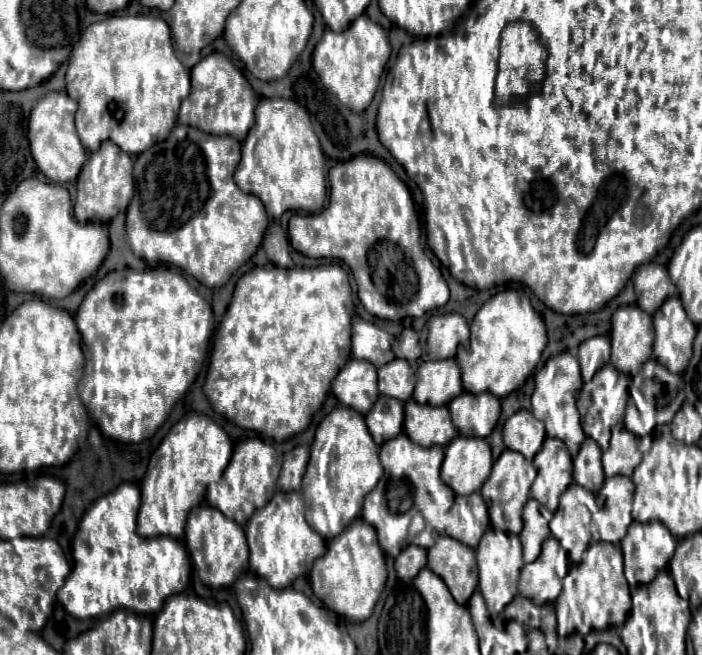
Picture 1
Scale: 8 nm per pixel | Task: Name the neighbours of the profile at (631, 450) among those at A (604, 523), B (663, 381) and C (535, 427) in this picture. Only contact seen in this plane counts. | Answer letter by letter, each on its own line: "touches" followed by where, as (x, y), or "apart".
A: touches (618, 474)
B: touches (630, 430)
C: apart

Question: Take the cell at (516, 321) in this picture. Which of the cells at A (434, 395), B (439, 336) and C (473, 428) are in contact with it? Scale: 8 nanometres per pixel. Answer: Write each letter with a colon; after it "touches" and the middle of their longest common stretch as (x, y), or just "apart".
A: touches (461, 373)
B: touches (464, 344)
C: touches (483, 391)

